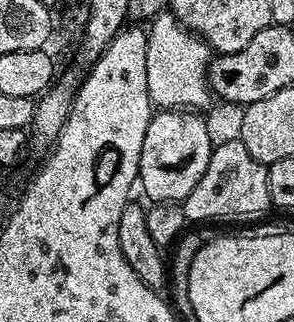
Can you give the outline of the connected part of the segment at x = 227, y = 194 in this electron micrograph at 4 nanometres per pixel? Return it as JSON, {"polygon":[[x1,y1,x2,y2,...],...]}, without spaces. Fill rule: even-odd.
{"polygon":[[239,140,224,142,221,146,220,143,213,145,210,164,206,164,206,172,202,172,202,180,194,184,194,192,190,192,190,196,184,198,182,205,185,219,192,224,200,224,196,222,248,222,251,218,260,218,272,206,267,165,254,160]]}

